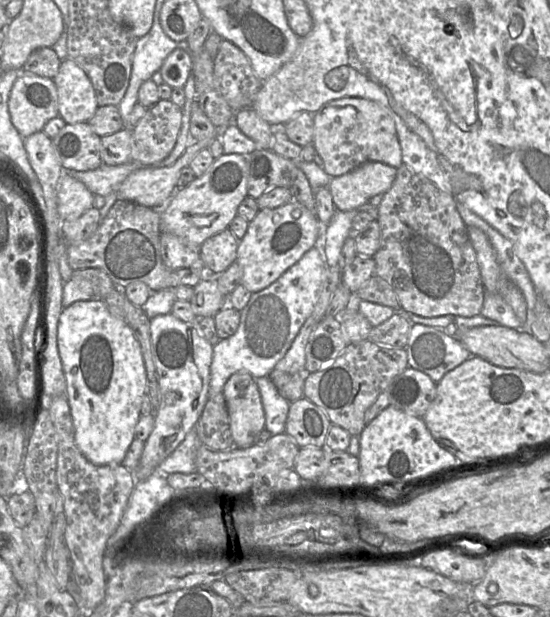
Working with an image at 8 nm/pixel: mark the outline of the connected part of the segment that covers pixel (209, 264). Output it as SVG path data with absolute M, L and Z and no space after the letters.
M229 228L221 231L200 246L200 256L206 273L218 276L236 262L239 240Z

